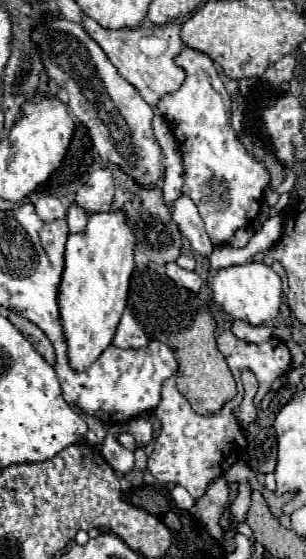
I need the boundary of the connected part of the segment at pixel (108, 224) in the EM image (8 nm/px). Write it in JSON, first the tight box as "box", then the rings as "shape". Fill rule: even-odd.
{"box":[59,212,135,372],"shape":[[[99,212],[89,218],[87,228],[83,234],[71,234],[67,240],[65,248],[65,268],[61,274],[61,284],[59,284],[59,322],[63,328],[63,336],[67,342],[67,358],[69,366],[75,372],[83,372],[89,368],[101,352],[111,344],[119,318],[125,310],[127,304],[127,290],[129,290],[129,278],[135,270],[135,260],[133,260],[133,246],[135,246],[135,236],[131,236],[131,230],[125,224],[125,216],[121,212]]]}

